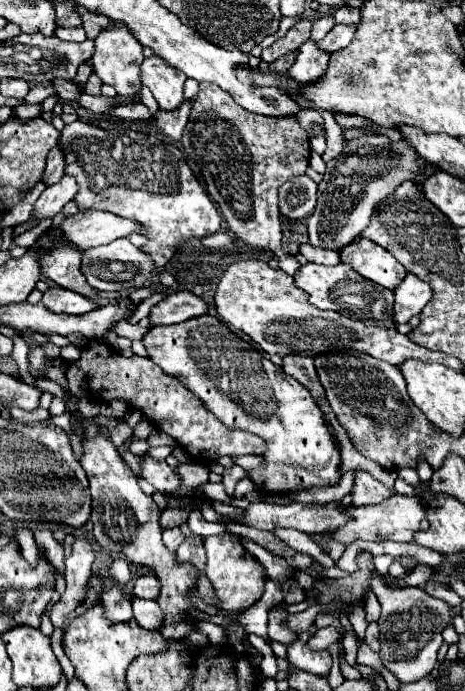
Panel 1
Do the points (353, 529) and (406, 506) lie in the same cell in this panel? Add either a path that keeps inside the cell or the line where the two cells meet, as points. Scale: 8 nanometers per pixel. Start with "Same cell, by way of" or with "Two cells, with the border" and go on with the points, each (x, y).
Same cell, by way of (380, 516)

